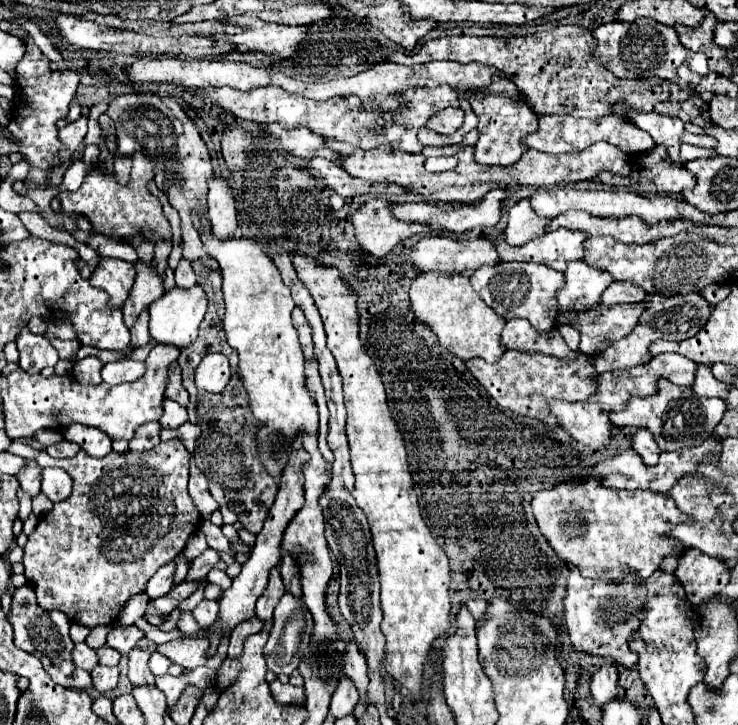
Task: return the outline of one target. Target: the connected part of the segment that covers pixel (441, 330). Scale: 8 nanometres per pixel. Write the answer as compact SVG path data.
M436 273L418 275L410 287L410 303L416 319L432 329L432 333L438 337L440 347L448 349L462 361L480 357L488 363L496 363L496 359L500 359L500 353L506 351L500 343L500 331L506 319L498 317L480 299L480 295L468 283L468 277L444 277Z

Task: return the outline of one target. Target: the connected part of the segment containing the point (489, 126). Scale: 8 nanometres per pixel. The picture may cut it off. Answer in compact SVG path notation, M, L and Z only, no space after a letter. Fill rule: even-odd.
M494 75L490 85L482 89L482 97L476 93L470 97L470 105L474 113L478 115L478 131L480 139L474 147L474 159L480 165L512 165L520 159L520 155L526 151L526 147L520 143L520 139L538 127L538 115L530 111L528 105L518 95L516 85L510 79L504 79L500 75Z

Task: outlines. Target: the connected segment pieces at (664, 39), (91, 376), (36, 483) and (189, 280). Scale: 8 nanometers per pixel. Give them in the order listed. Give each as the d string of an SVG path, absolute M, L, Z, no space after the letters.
M640 17L632 23L624 21L610 21L594 29L592 33L598 39L596 55L604 61L606 69L612 71L616 77L624 79L676 79L676 69L688 59L688 49L678 41L674 27L666 27L654 19Z
M95 356L79 360L73 366L72 374L82 384L98 385L102 382L101 369L104 364Z
M28 461L26 467L16 475L22 491L28 493L30 497L36 497L40 493L40 471L42 471L42 467Z
M182 259L178 263L174 275L176 275L176 287L180 287L180 289L192 289L192 287L196 287L196 273L194 273L192 265L186 259Z

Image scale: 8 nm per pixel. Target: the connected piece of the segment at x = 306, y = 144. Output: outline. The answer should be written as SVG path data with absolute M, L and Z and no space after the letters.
M270 123L270 125L262 125L262 127L268 135L280 139L282 147L296 157L307 159L322 157L333 162L340 160L338 153L332 153L330 148L324 147L324 137L312 135L312 131L308 131L306 127L284 129L278 123Z

